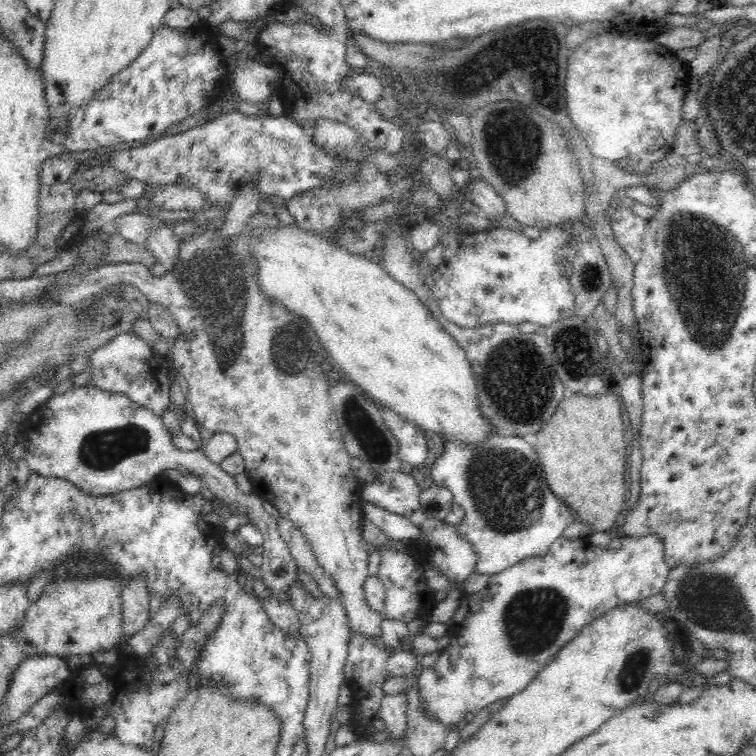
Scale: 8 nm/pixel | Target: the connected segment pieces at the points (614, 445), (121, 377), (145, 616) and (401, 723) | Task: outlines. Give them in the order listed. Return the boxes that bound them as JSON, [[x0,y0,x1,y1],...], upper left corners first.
[[533,386,627,532],[85,331,176,417],[121,575,151,636],[379,692,407,741]]

